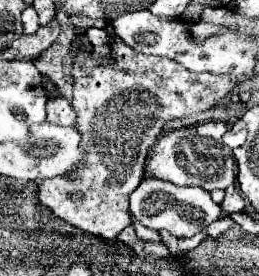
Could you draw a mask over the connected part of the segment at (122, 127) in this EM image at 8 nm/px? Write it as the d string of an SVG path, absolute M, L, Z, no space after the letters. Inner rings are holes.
M112 38L112 50L114 50L114 64L100 66L90 58L90 52L80 52L74 58L74 100L72 106L78 114L78 122L74 124L82 132L82 146L86 146L86 168L72 170L70 174L64 174L62 178L50 178L46 182L40 182L38 186L38 198L44 206L48 206L58 218L66 220L68 224L100 236L104 240L116 240L116 236L130 226L130 214L128 214L128 196L142 180L144 160L154 146L164 122L182 118L194 112L208 110L210 106L218 104L236 82L228 82L226 78L218 78L214 74L196 74L186 70L182 64L162 58L162 56L146 56L136 50L130 50L120 38Z

